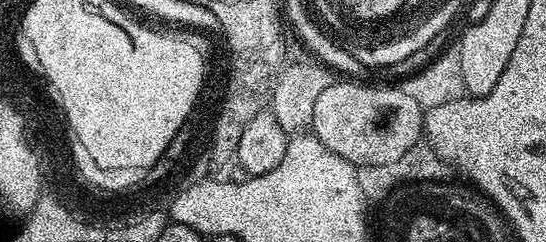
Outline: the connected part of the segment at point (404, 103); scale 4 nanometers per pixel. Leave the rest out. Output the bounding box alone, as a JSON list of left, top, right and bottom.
[310,81,426,169]

